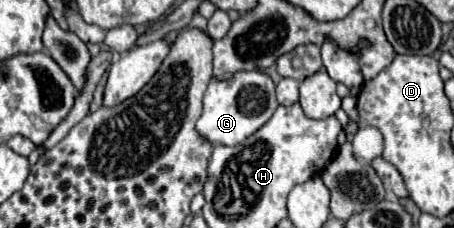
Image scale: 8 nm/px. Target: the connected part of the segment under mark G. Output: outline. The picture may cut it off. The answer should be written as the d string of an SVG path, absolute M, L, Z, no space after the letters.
M238 72L228 80L214 80L208 84L204 94L204 112L196 122L196 130L212 144L236 146L252 136L258 128L262 128L278 108L278 100L274 94L274 82L266 72Z

